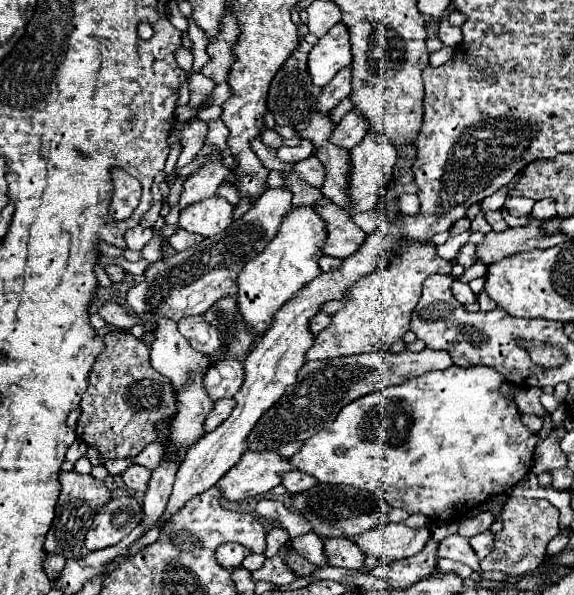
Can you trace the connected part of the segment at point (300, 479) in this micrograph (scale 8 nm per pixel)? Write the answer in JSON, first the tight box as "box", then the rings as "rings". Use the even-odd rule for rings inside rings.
{"box":[283,471,317,495],"rings":[[[289,471],[289,473],[283,473],[283,481],[285,489],[291,493],[291,495],[297,495],[297,493],[305,493],[309,491],[313,485],[317,485],[317,479],[315,477],[309,477],[307,473],[299,473],[299,471]]]}

